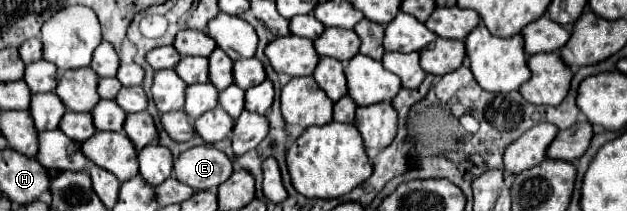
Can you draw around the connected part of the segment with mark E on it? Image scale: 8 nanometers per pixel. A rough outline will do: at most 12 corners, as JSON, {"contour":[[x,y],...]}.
{"contour":[[213,145],[181,153],[175,177],[197,189],[217,189],[233,173]]}

